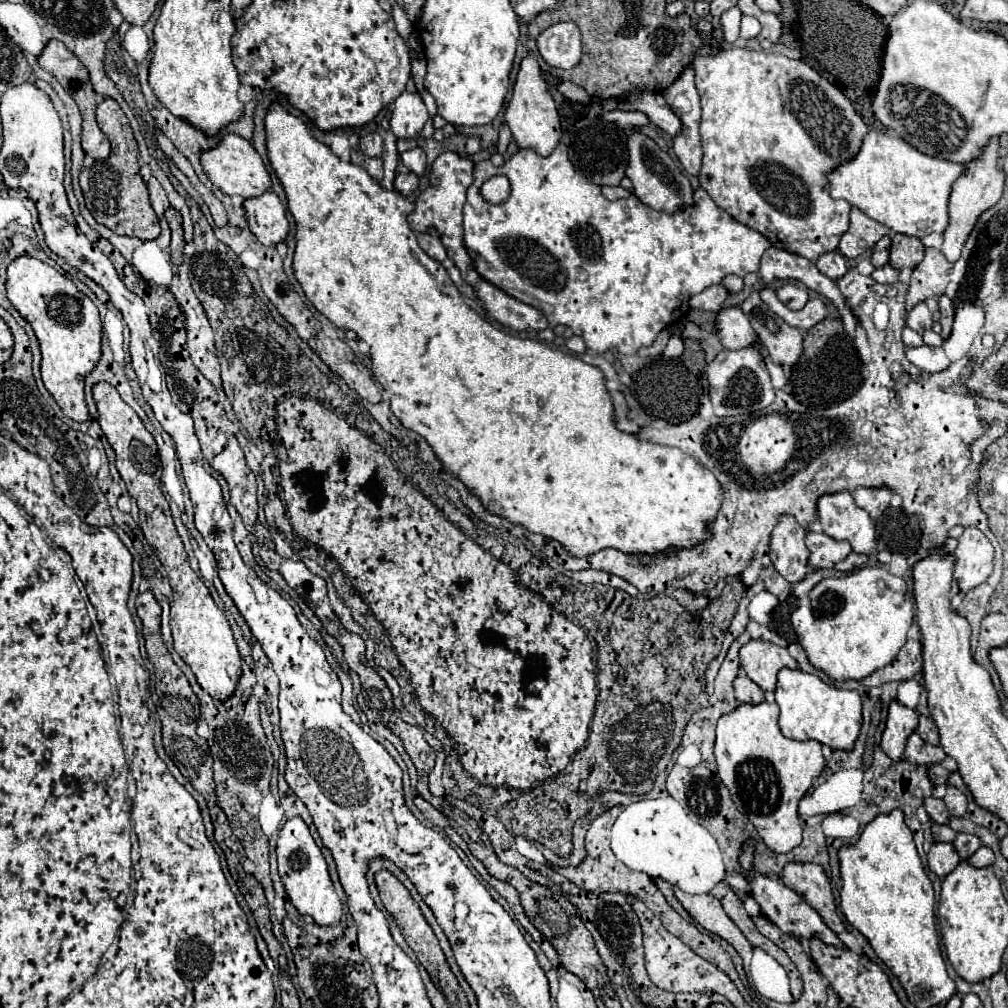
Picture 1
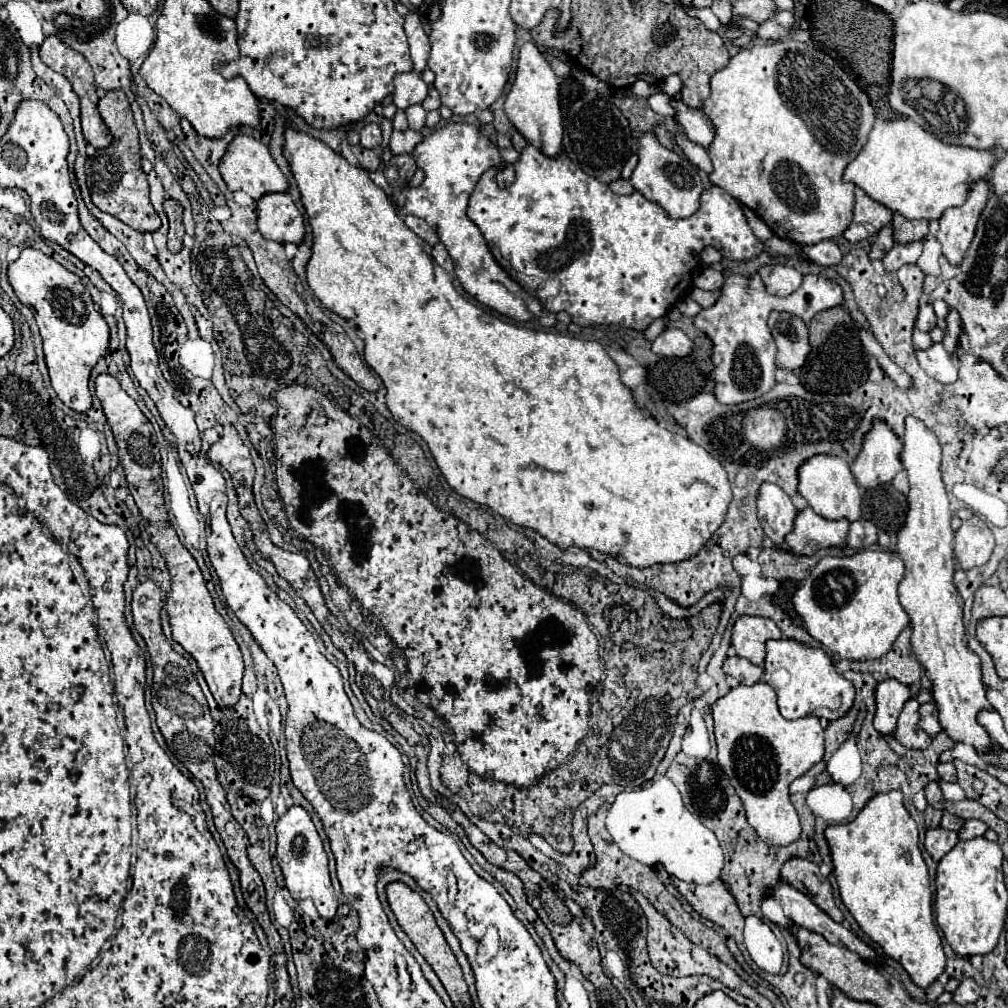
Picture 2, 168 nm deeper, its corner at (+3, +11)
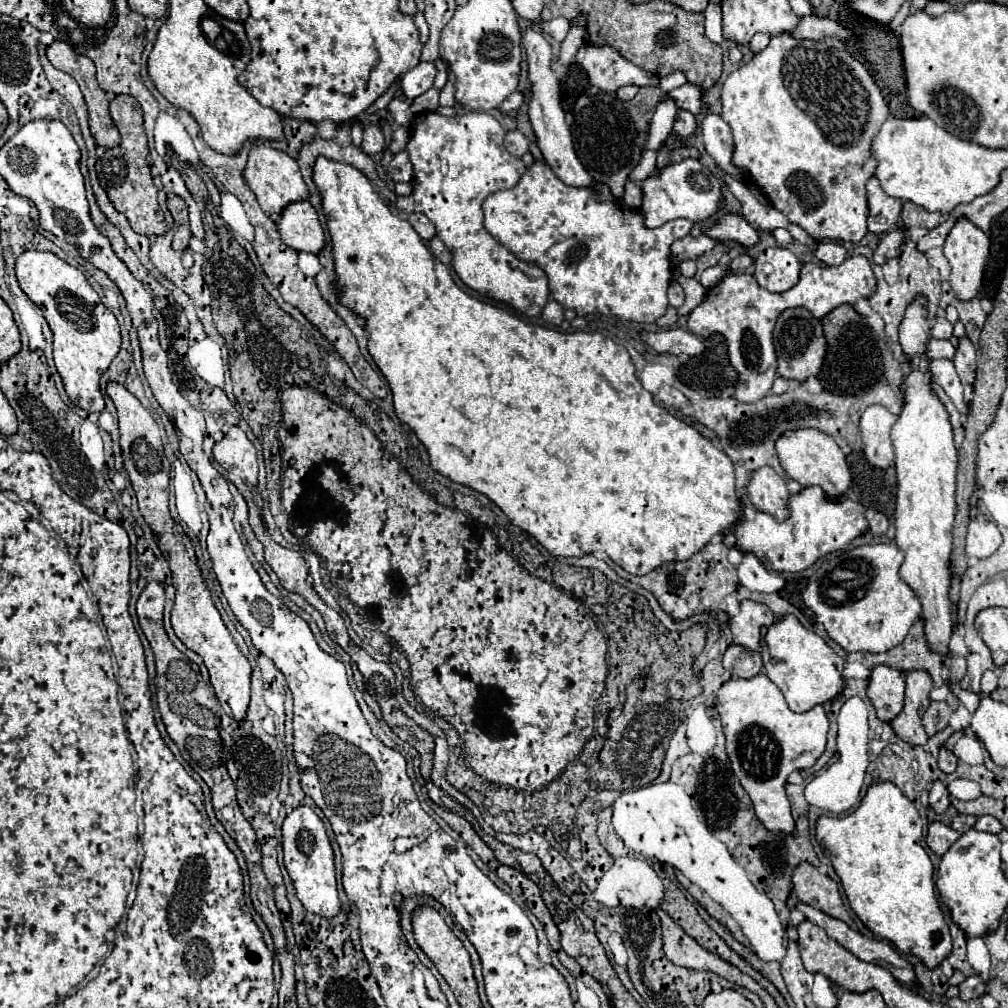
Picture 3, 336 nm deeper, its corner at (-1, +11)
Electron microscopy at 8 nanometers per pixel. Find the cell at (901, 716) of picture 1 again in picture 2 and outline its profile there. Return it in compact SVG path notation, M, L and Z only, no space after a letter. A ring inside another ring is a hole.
M886 678L876 686L876 716L874 728L880 734L892 734L896 720L904 708L904 702L910 698L910 688L898 680Z

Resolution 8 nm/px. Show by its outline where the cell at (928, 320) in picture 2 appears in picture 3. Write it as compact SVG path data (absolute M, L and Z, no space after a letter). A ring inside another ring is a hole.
M936 318L936 322L930 328L930 334L934 338L950 338L952 336L952 324L946 318Z

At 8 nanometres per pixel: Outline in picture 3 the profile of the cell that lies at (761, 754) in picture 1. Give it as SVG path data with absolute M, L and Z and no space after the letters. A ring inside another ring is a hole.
M756 674L754 678L748 678L748 680L732 678L730 682L726 682L718 692L716 708L720 712L722 730L726 736L726 754L732 762L732 770L734 770L736 778L740 780L742 788L748 792L750 800L754 804L754 812L756 812L758 820L770 832L792 834L796 830L796 824L794 824L794 818L790 812L790 800L786 796L784 786L786 786L790 772L812 768L816 764L816 760L822 756L822 752L826 748L826 734L828 734L828 718L826 718L824 708L816 706L802 714L792 712L784 700L780 688L766 674Z

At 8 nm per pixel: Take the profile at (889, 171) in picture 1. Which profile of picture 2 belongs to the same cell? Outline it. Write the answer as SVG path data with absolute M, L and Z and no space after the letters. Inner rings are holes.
M876 120L866 146L846 166L844 180L860 186L870 198L888 206L894 212L900 212L904 218L934 220L940 218L946 208L964 204L972 184L986 178L994 168L994 164L996 164L996 156L992 152L944 144L942 140L938 140L936 136L932 136L912 120Z

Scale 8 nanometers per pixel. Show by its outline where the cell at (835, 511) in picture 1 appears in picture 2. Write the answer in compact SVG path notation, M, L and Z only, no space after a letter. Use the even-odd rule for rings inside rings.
M816 454L804 460L804 464L798 468L798 492L808 500L810 508L824 518L830 518L830 520L848 518L850 522L854 522L862 514L860 510L862 494L850 472L850 464L844 458Z

